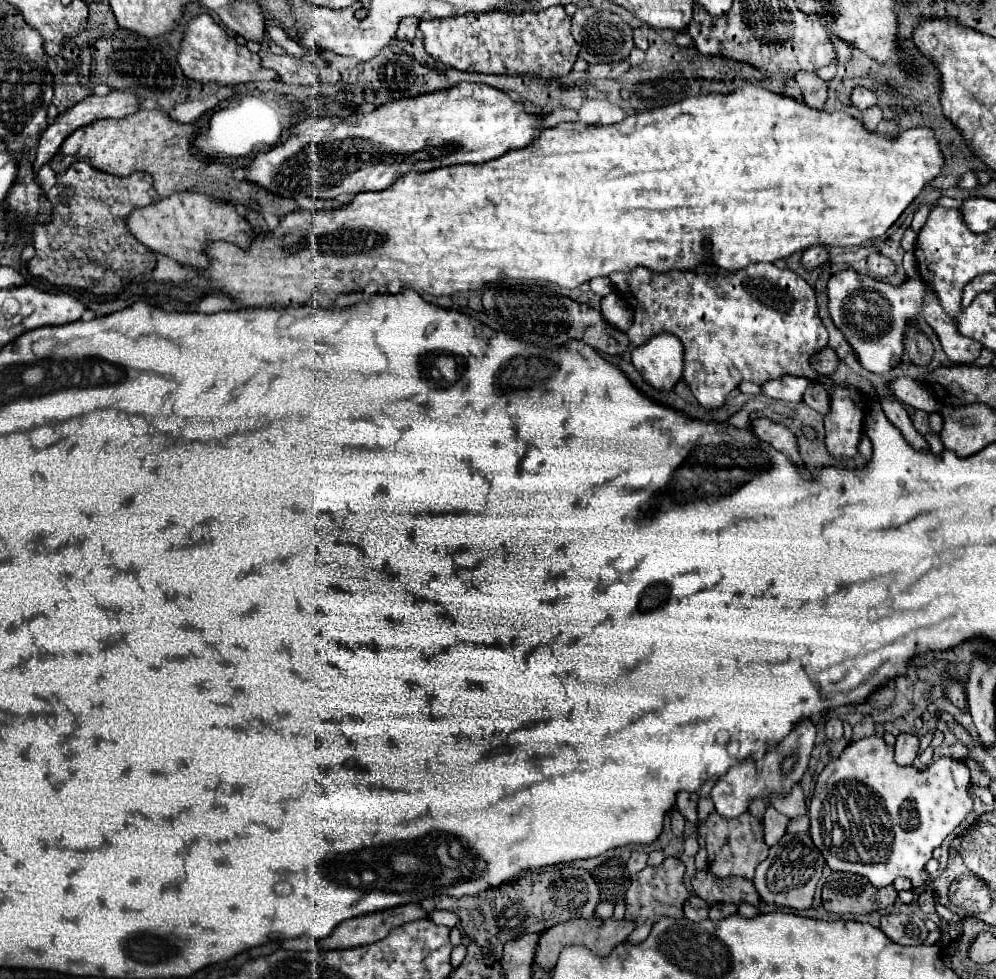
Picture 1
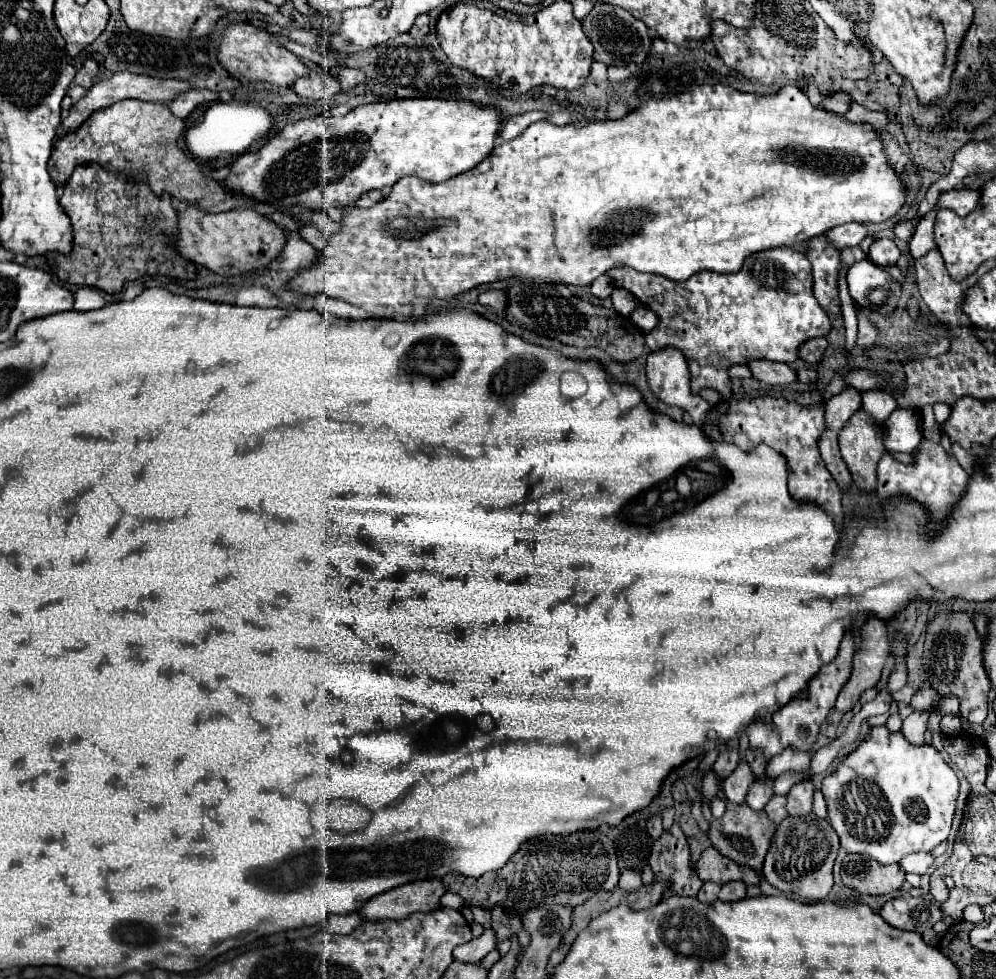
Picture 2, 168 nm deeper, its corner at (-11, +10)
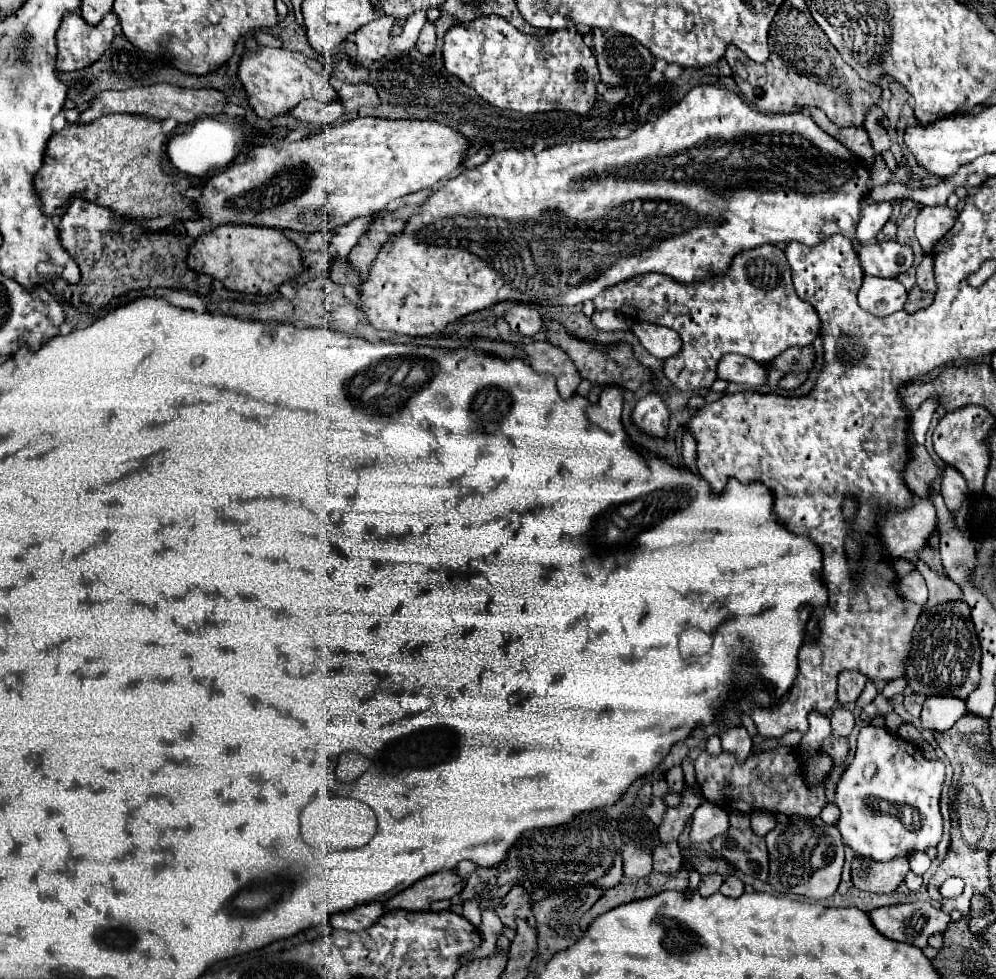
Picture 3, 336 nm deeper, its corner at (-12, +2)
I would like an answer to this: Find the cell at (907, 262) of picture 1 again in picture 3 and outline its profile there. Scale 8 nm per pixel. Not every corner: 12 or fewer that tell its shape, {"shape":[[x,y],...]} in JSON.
{"shape":[[923,206],[915,222],[921,248],[931,252],[949,232],[957,210]]}

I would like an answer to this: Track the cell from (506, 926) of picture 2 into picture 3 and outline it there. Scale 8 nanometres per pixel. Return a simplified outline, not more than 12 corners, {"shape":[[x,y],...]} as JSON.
{"shape":[[513,886],[495,912],[501,922],[515,928],[517,916],[535,922],[531,892]]}

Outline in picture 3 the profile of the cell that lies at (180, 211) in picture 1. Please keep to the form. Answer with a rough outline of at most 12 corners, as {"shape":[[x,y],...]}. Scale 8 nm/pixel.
{"shape":[[219,226],[187,264],[263,296],[303,272],[281,230]]}

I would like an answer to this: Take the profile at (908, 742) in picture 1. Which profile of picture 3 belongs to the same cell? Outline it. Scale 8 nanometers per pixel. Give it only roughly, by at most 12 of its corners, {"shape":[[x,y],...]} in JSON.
{"shape":[[929,696],[921,710],[921,728],[949,730],[965,702],[953,696]]}

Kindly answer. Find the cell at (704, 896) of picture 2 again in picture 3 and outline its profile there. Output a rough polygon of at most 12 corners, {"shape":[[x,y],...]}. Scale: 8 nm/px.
{"shape":[[721,874],[701,876],[699,892],[703,896],[719,892]]}

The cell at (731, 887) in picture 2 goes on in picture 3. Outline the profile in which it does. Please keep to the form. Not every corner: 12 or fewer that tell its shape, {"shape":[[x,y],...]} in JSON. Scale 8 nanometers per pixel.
{"shape":[[731,874],[725,878],[719,892],[729,898],[743,894],[743,880]]}

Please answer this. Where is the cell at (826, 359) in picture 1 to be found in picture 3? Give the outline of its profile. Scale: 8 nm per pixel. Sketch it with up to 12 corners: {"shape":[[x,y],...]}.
{"shape":[[813,346],[787,348],[775,362],[775,368],[785,374],[809,372],[813,368]]}

